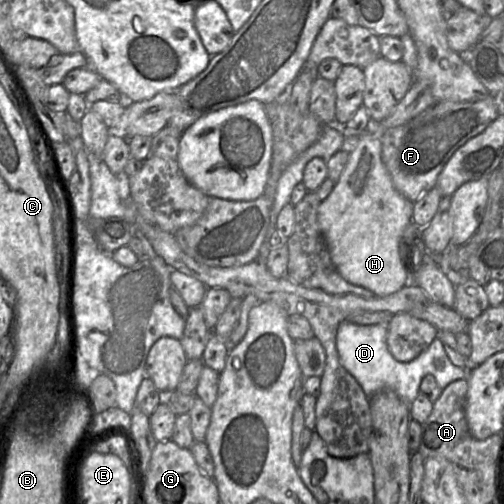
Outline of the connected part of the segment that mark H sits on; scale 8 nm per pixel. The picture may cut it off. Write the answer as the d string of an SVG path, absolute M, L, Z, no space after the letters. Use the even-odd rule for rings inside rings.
M365 132L356 138L350 146L349 158L344 170L342 171L338 181L335 183L331 193L318 206L317 221L321 230L322 236L329 251L331 261L337 272L349 283L361 286L370 290L375 296L387 296L397 292L402 287L411 282L411 274L406 271L399 255L399 242L402 232L406 226L412 222L413 202L399 193L392 182L389 172L387 171L382 161L382 143L380 140L380 133Z

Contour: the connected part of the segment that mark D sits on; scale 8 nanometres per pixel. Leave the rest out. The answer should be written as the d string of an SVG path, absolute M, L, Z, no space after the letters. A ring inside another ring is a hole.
M348 320L342 321L336 332L336 349L340 364L356 379L369 398L381 390L392 390L406 404L410 405L420 393L420 383L424 376L433 375L438 385L444 389L458 379L466 378L467 368L455 366L447 356L438 337L410 362L400 362L390 353L387 343L387 322L374 325L359 325ZM435 359L441 359L442 368L437 368Z

